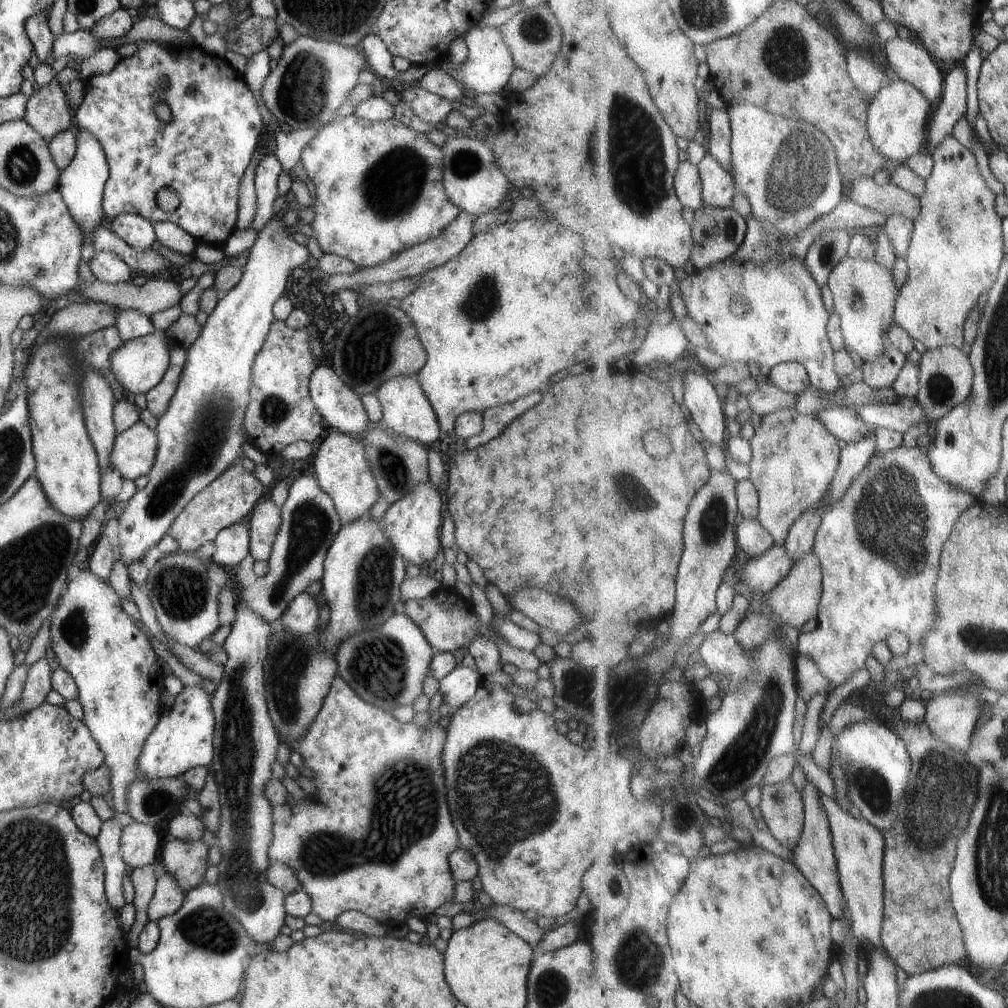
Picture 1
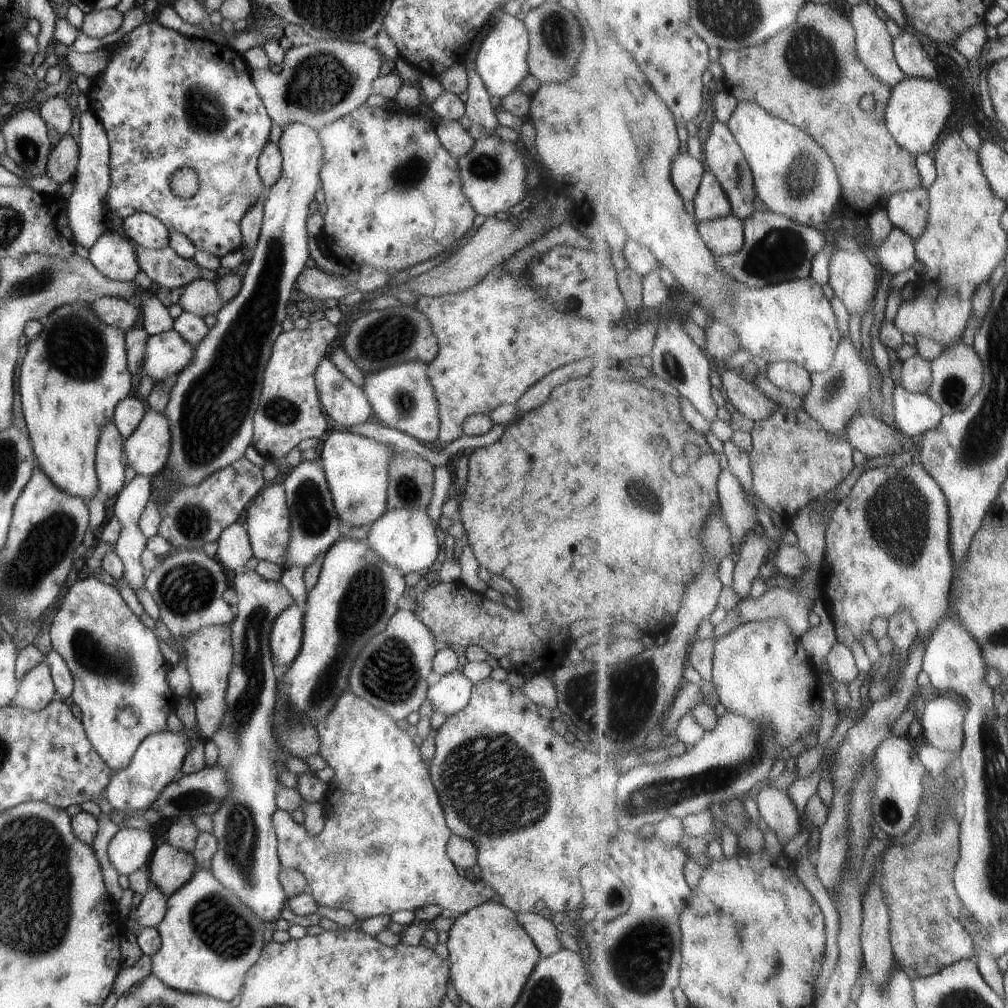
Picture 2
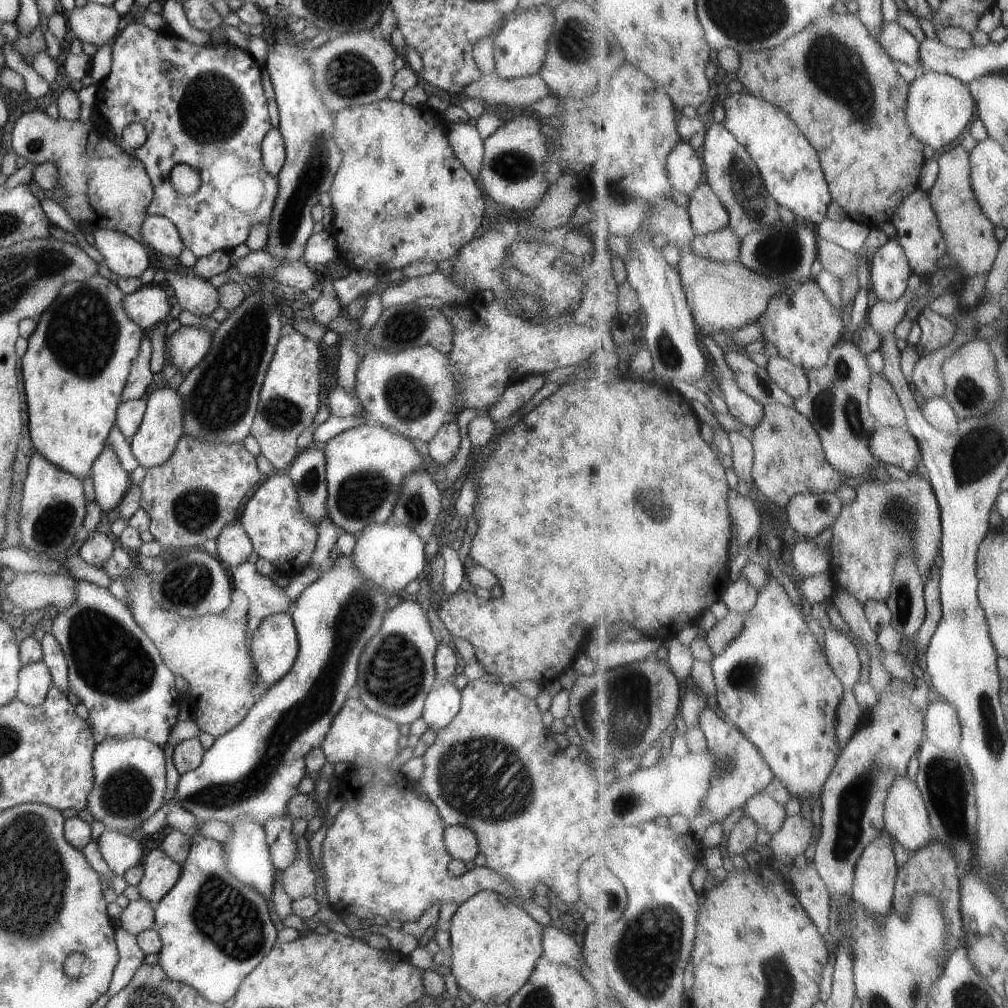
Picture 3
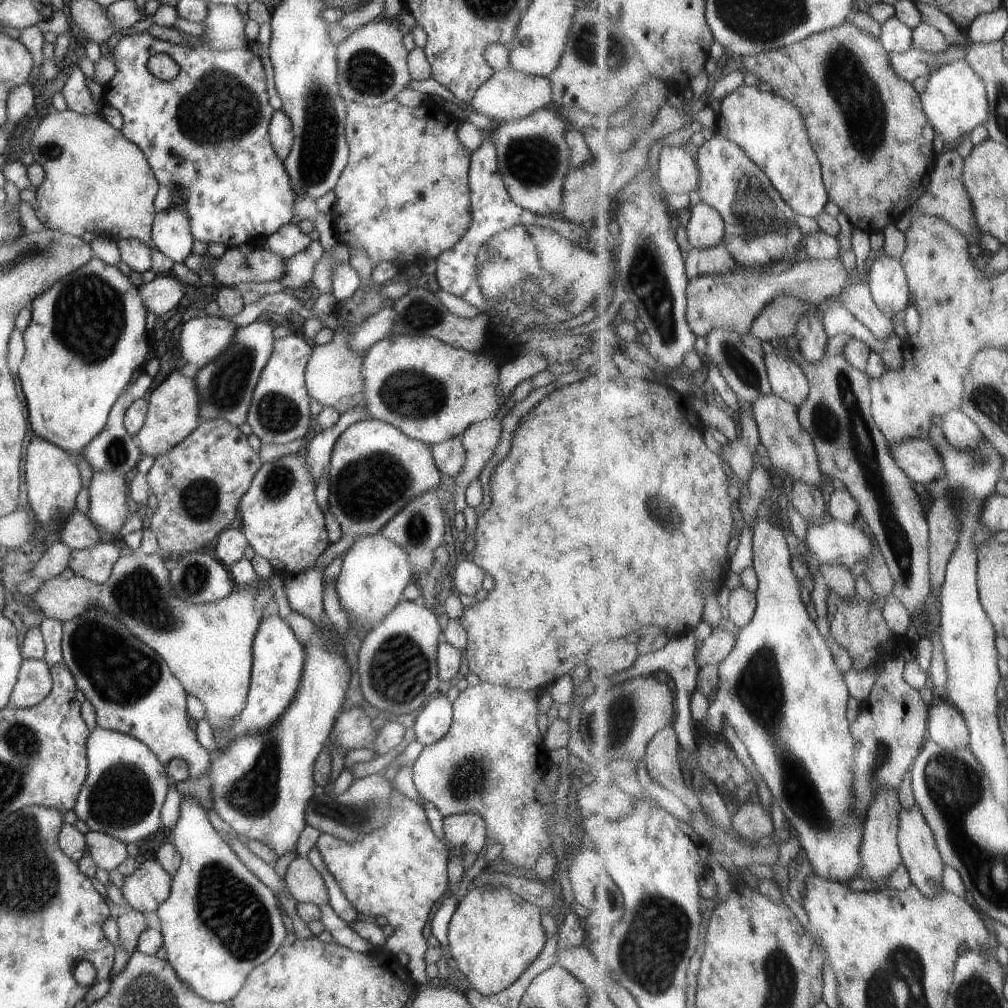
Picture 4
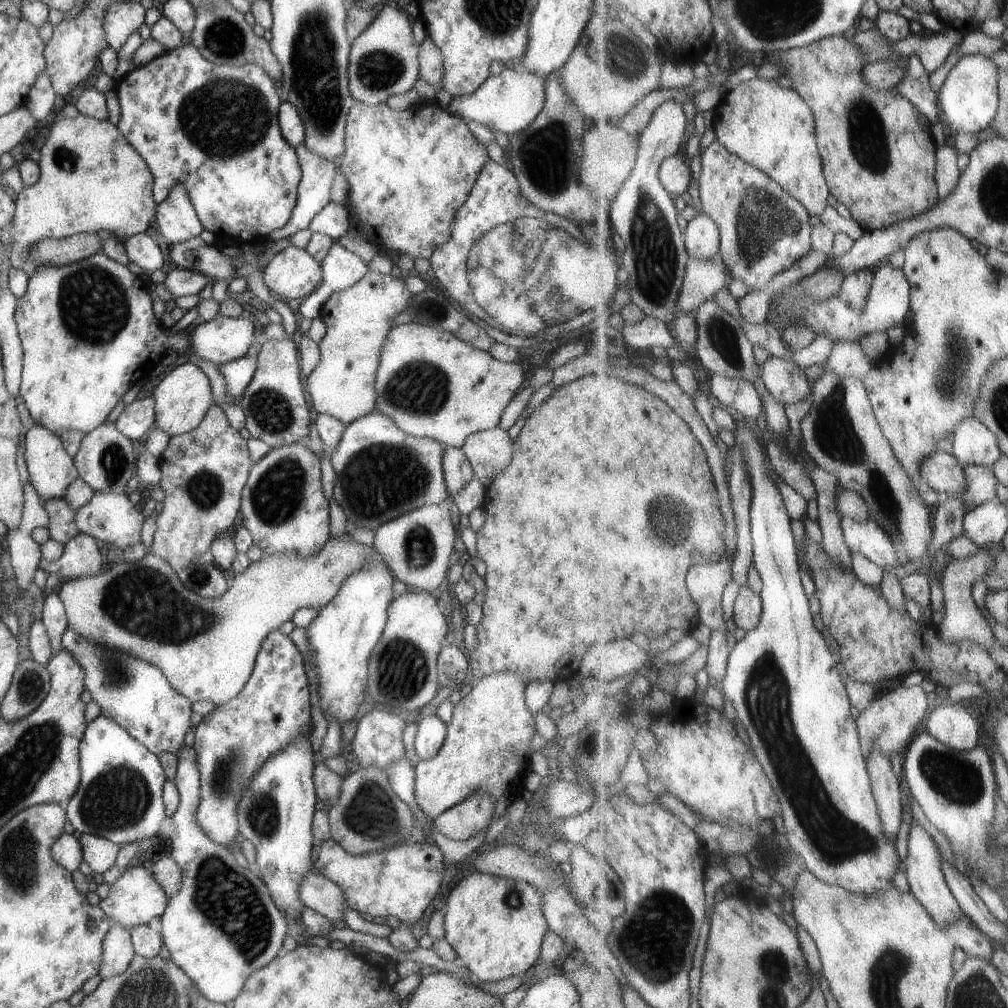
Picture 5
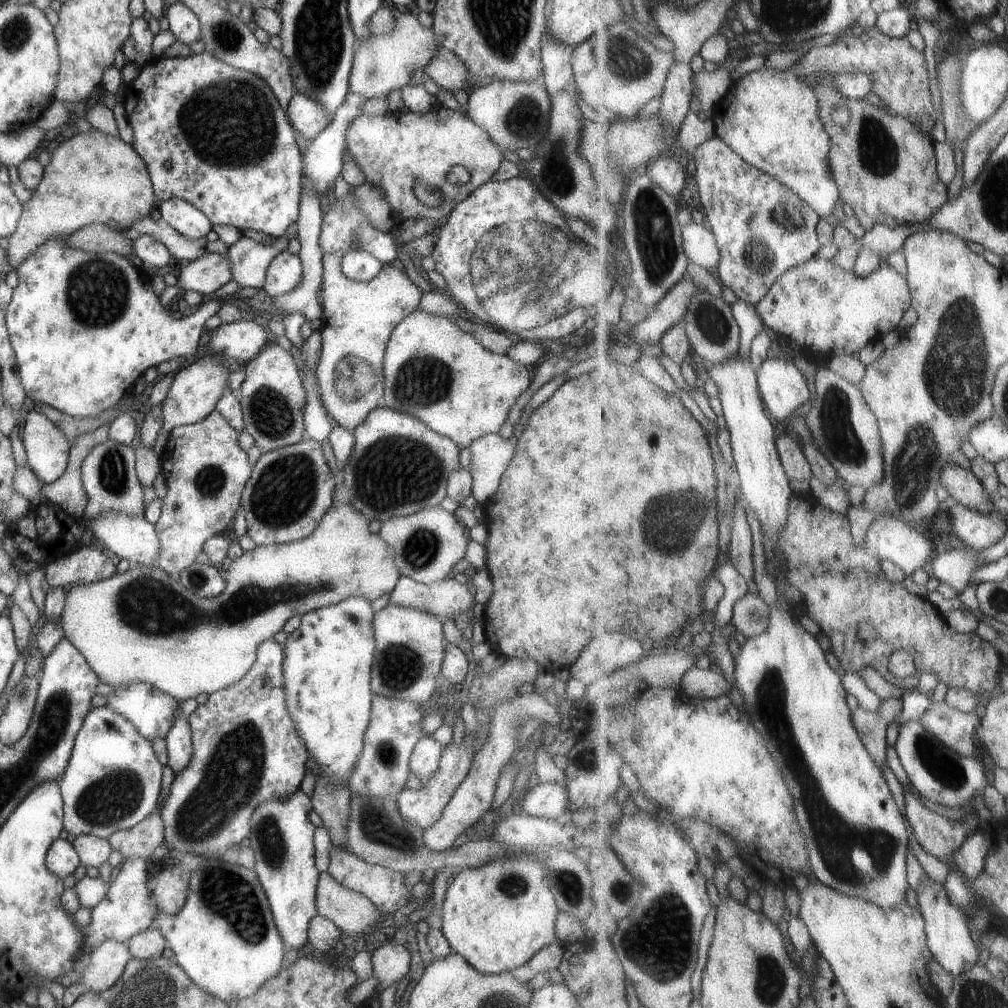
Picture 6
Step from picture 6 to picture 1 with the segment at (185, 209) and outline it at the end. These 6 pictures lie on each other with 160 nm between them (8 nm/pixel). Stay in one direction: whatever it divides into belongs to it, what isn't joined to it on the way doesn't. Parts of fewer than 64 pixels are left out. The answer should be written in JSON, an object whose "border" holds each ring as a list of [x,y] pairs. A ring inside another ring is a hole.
{"border":[[[132,213],[117,214],[110,221],[109,230],[137,252],[147,251],[156,240],[152,223],[141,216]]]}

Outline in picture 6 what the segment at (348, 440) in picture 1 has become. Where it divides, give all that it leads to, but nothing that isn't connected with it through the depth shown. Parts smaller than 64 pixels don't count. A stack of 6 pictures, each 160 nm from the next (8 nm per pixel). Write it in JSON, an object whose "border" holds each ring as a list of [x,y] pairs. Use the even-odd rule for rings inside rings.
{"border":[[[379,405],[367,413],[352,431],[354,445],[347,462],[339,467],[340,483],[350,493],[349,503],[367,520],[385,522],[394,516],[413,514],[425,507],[437,507],[446,496],[446,482],[451,471],[458,468],[459,445],[431,430],[423,421]]]}

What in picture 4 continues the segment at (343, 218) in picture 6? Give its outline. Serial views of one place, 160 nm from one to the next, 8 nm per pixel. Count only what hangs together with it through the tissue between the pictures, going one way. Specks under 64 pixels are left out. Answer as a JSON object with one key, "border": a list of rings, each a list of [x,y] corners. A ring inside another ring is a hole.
{"border":[[[312,230],[308,233],[310,244],[301,252],[297,252],[295,256],[285,258],[285,272],[279,278],[279,281],[288,292],[295,290],[301,291],[301,286],[311,281],[311,274],[313,274],[313,266],[319,260],[322,254],[322,247],[319,244],[319,232]]]}

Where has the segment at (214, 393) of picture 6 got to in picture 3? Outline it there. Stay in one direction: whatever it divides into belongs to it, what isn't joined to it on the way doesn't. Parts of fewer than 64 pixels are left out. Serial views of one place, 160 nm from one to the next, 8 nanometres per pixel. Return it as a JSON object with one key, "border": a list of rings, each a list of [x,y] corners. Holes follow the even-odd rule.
{"border":[[[169,387],[157,388],[146,396],[146,407],[137,427],[131,436],[131,454],[139,465],[148,468],[164,463],[175,448],[179,437],[183,436],[182,400],[180,394]]]}

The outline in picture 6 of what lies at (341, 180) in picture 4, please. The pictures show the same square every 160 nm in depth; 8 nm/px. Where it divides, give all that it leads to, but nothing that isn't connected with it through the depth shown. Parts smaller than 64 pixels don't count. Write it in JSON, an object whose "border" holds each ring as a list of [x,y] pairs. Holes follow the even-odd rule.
{"border":[[[437,103],[425,113],[401,109],[373,116],[363,112],[346,126],[343,142],[355,165],[363,172],[364,180],[383,190],[394,226],[407,219],[445,218],[459,201],[487,182],[503,160],[503,150],[464,110],[446,109]],[[454,164],[461,164],[469,173],[465,184],[451,184],[445,179]],[[415,180],[440,190],[441,202],[433,207],[418,202],[413,193]]]}

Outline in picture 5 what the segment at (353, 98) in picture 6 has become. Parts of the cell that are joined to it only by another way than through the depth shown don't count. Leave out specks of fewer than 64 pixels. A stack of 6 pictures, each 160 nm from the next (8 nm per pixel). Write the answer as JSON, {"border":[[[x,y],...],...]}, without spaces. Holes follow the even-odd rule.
{"border":[[[303,144],[297,145],[294,149],[302,172],[301,181],[298,183],[296,190],[296,203],[287,222],[282,227],[271,231],[266,236],[267,241],[289,237],[299,229],[308,228],[309,221],[313,218],[313,215],[330,201],[329,188],[331,188],[331,182],[333,182],[333,176],[335,176],[337,162],[319,158],[313,151],[308,151],[308,148],[304,147]]]}

